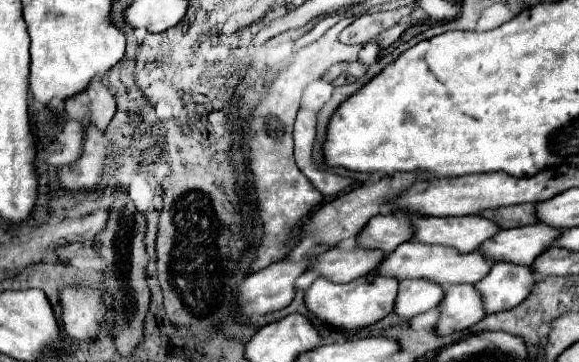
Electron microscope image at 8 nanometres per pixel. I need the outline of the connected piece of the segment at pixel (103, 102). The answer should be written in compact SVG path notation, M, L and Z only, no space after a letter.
M93 79L93 83L87 87L87 95L89 95L89 111L91 111L91 123L97 129L107 129L107 125L111 123L113 115L115 115L115 97L111 95L111 91L103 85L101 79Z

